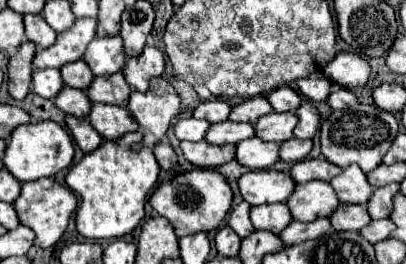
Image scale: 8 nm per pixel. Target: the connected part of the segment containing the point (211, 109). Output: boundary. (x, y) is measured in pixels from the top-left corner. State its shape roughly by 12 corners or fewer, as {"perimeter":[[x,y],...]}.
{"perimeter":[[207,100],[193,116],[211,124],[225,122],[231,106],[225,100]]}

